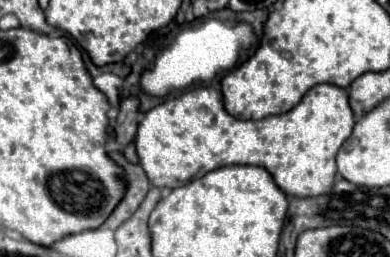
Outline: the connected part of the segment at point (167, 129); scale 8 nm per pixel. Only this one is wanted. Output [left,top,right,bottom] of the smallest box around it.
[135,83,355,197]

